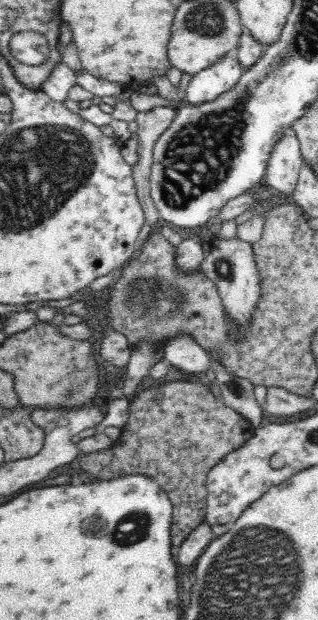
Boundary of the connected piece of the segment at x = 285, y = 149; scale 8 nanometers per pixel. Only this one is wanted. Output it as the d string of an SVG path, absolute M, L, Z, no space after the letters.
M283 135L271 151L266 166L267 182L284 196L297 188L302 163L300 142L296 135Z

